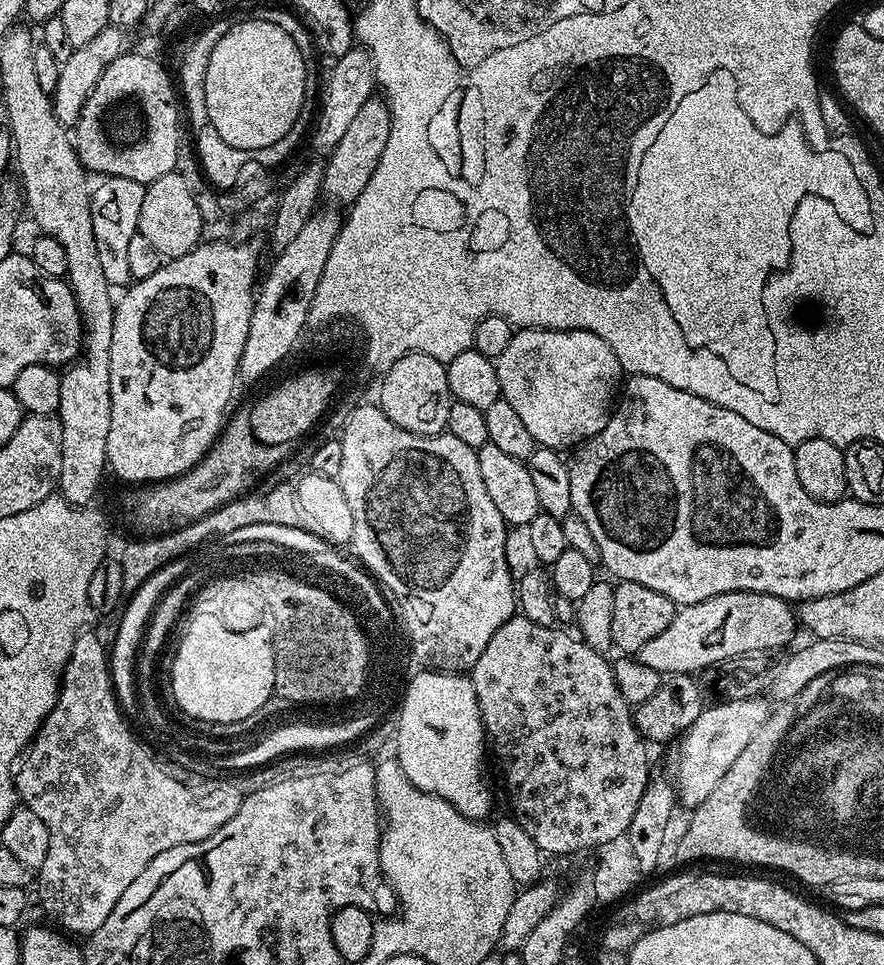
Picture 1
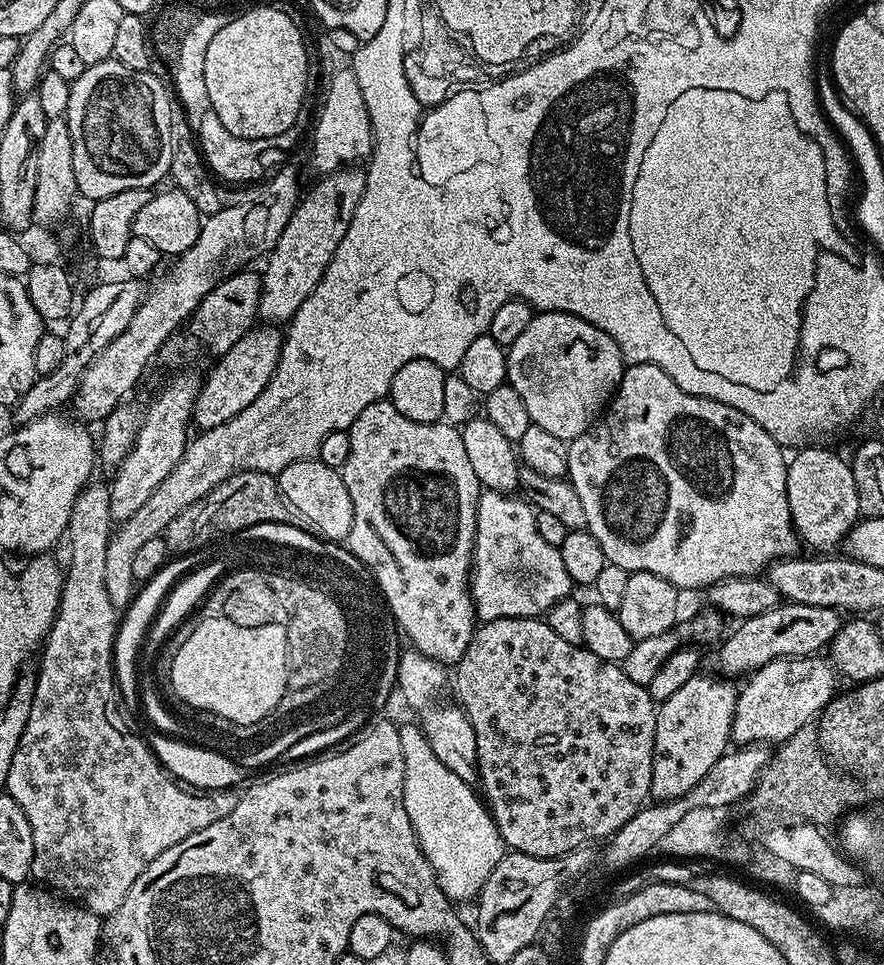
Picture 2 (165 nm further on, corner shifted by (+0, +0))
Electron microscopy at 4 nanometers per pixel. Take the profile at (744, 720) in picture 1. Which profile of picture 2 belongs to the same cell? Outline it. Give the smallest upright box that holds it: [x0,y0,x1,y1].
[732,655,838,745]

